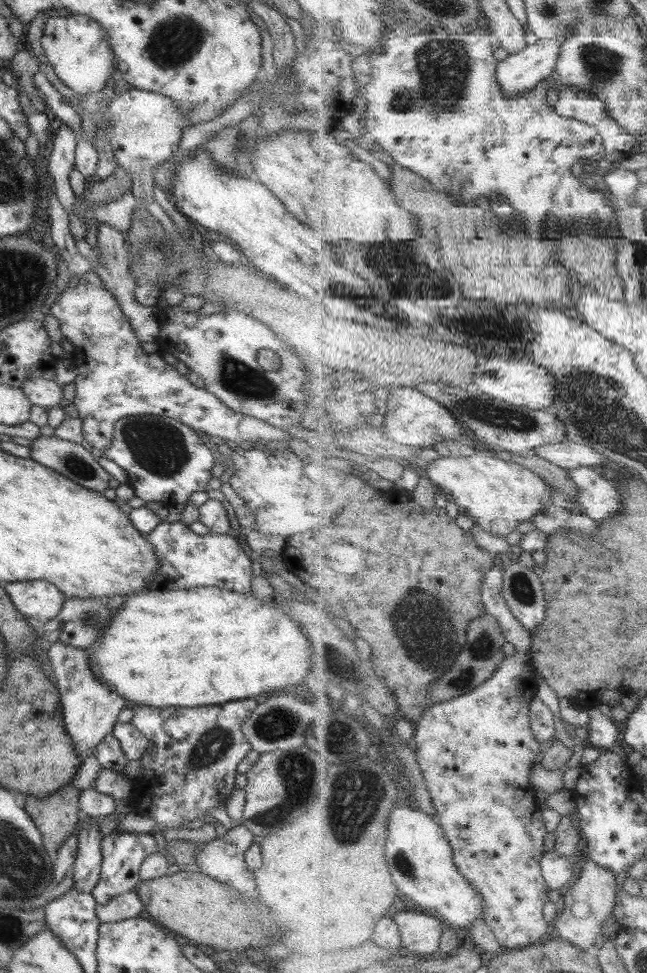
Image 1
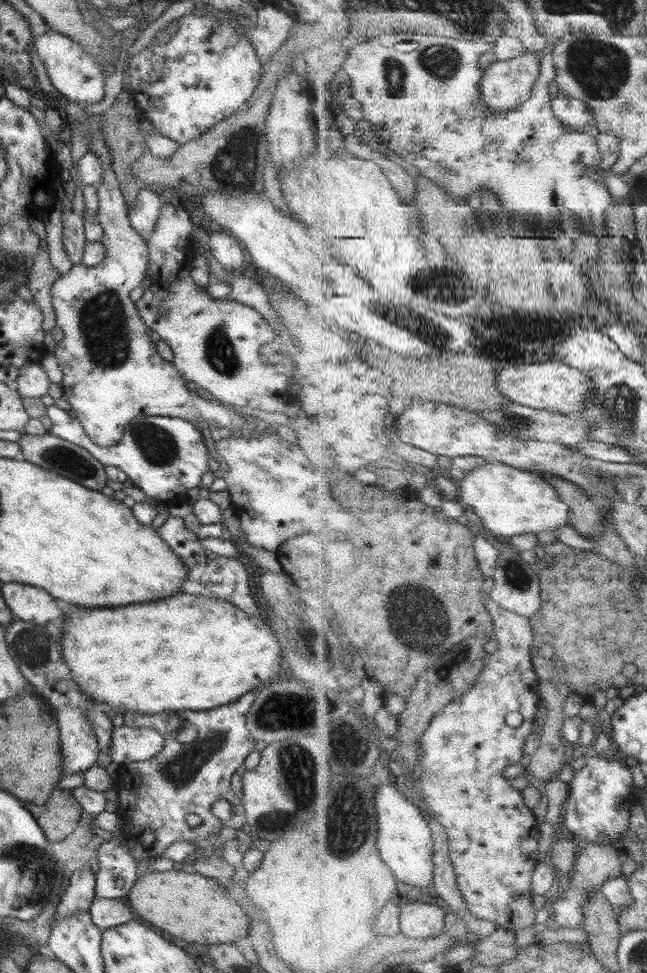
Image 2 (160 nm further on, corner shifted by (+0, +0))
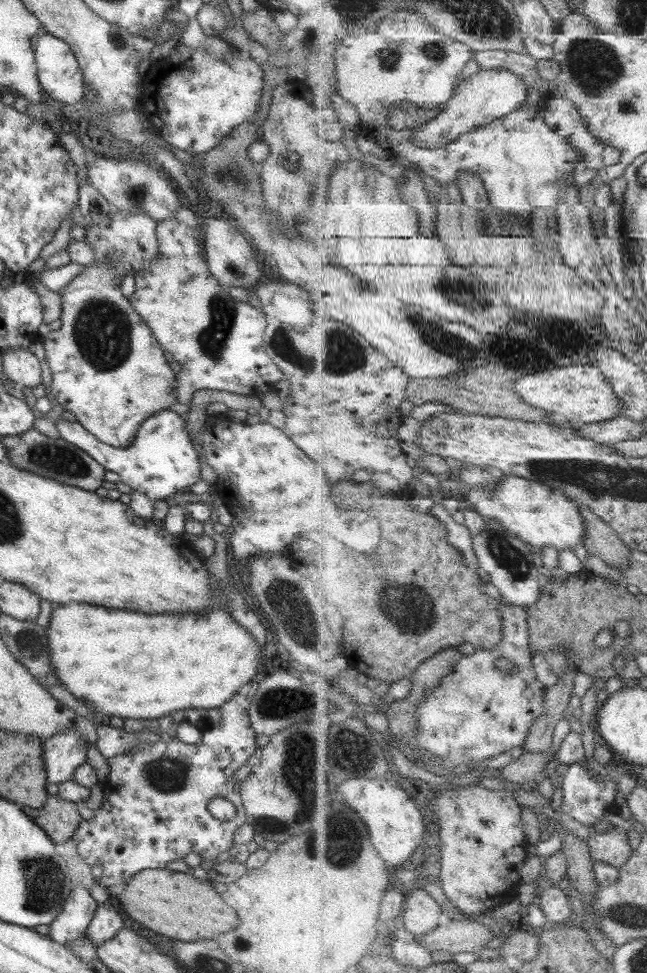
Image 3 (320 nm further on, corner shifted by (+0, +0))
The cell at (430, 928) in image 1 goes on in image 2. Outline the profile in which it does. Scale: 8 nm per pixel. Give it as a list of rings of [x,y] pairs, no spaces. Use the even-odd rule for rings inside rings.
[[[421,901],[401,904],[401,932],[411,938],[428,939],[443,935],[446,931],[446,907]]]

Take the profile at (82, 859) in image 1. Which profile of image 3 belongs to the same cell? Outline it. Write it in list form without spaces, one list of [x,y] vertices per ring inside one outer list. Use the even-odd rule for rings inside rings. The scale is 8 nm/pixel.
[[[72,887],[62,911],[48,926],[49,940],[66,946],[84,936],[98,905],[83,887]]]

